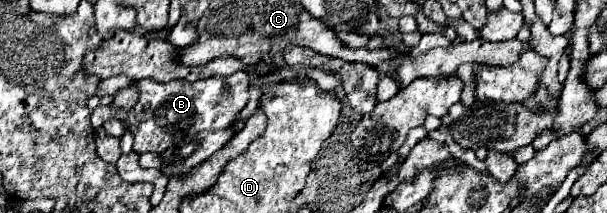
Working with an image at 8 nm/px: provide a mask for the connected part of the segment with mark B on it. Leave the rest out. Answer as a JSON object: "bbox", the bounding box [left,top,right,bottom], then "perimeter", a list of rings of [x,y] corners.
{"bbox":[96,71,250,155],"perimeter":[[[236,71],[228,77],[214,75],[200,81],[170,81],[170,83],[154,83],[152,79],[140,79],[134,83],[126,75],[116,75],[100,81],[96,95],[114,96],[120,89],[136,85],[140,91],[138,103],[128,111],[126,117],[134,117],[134,151],[138,155],[142,153],[164,153],[166,149],[192,139],[200,131],[210,129],[226,129],[232,127],[238,119],[240,111],[248,103],[248,87],[250,87],[250,75],[246,71]]]}

